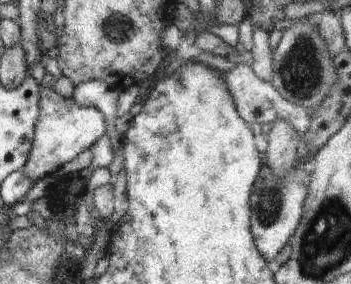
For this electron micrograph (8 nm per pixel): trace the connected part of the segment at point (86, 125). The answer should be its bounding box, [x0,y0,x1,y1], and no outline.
[22,87,107,183]

